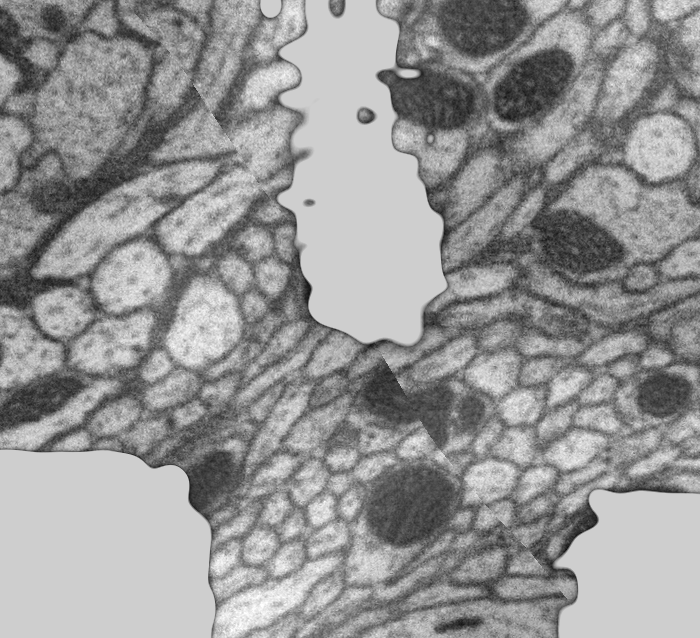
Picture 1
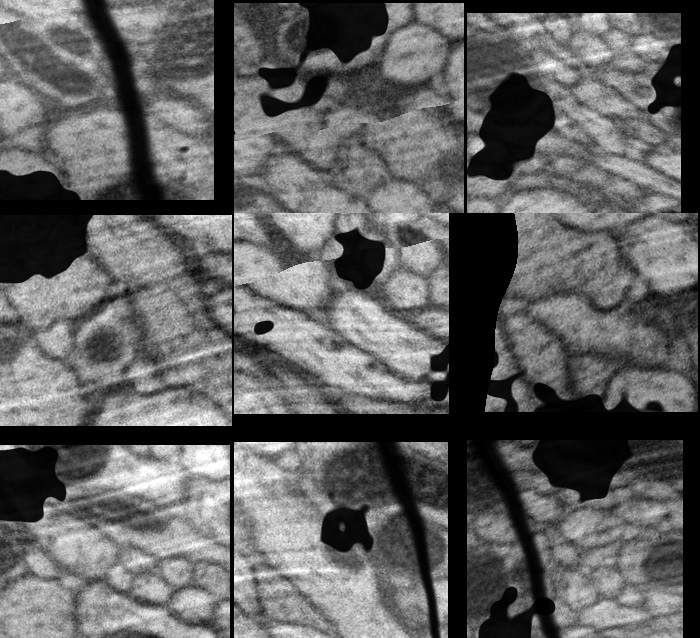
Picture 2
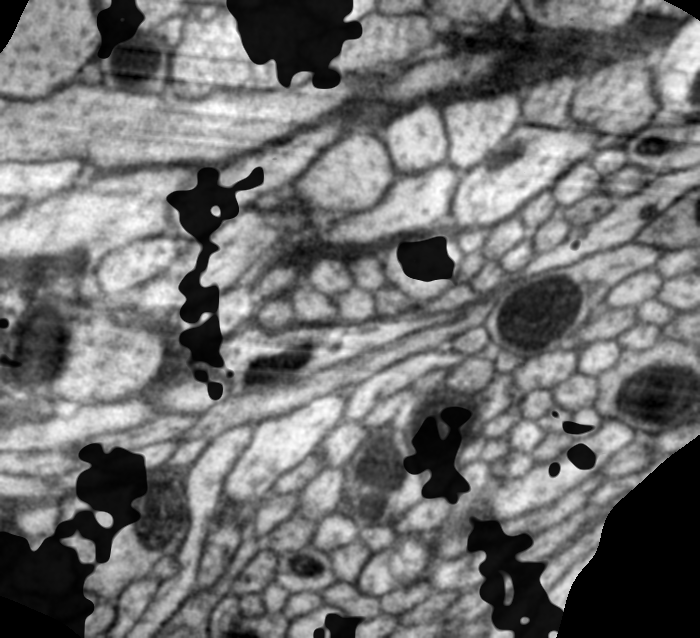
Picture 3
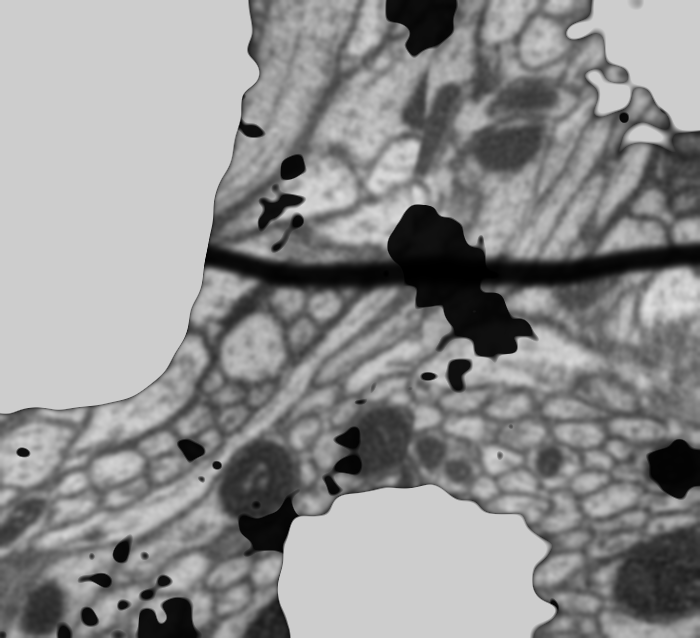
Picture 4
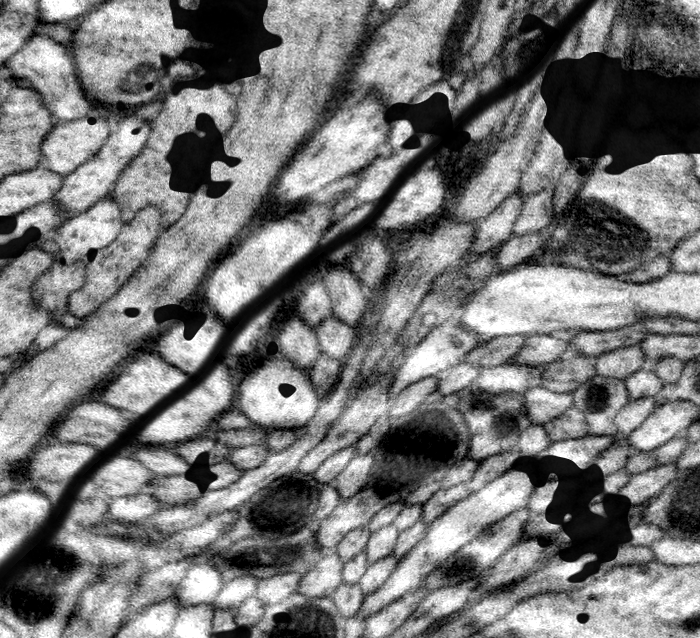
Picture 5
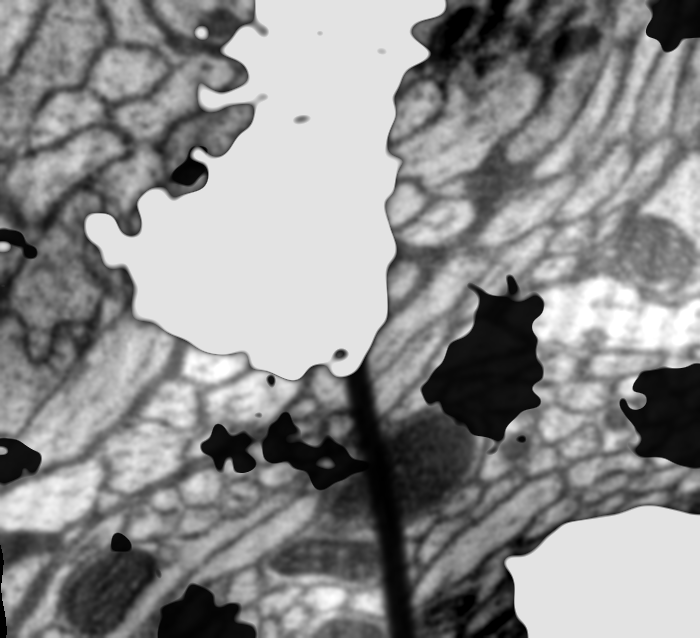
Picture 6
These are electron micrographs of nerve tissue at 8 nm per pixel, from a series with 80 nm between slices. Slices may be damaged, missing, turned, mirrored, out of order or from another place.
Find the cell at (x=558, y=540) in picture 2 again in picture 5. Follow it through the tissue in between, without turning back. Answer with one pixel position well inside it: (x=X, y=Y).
(x=610, y=461)

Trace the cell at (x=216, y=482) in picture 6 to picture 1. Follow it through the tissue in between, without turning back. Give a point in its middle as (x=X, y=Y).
(x=73, y=446)

